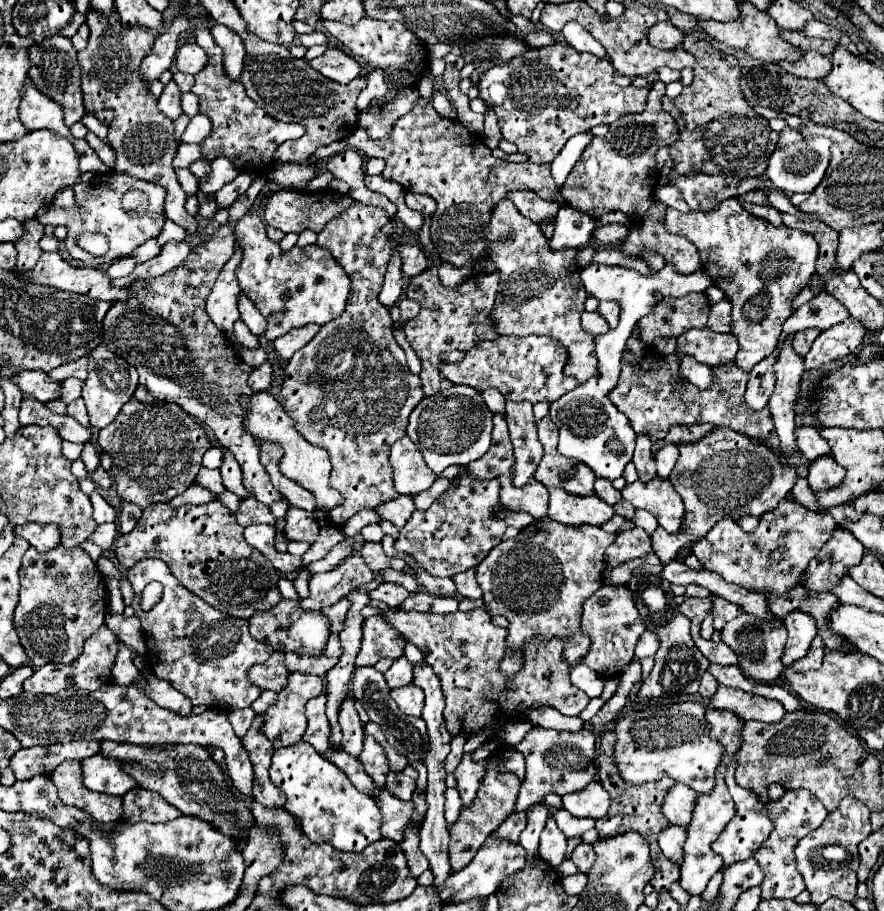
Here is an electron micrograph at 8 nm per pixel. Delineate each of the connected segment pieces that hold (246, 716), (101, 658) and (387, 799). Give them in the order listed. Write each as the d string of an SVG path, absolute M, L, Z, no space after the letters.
M244 708L244 710L232 710L228 712L228 720L236 732L236 736L242 740L242 736L246 736L246 732L250 730L250 724L254 720L254 710L252 708Z
M102 626L98 632L94 632L86 644L84 644L84 652L70 664L46 664L38 670L34 670L34 674L24 682L24 690L32 692L32 694L58 694L60 690L66 688L86 688L86 690L98 690L102 684L112 682L110 676L110 666L114 662L116 656L116 644L118 638L112 630L108 630L106 626Z
M382 788L372 798L382 812L382 828L380 828L382 838L388 838L388 840L394 840L394 842L402 840L404 830L406 830L410 820L416 822L416 826L420 826L422 816L418 816L414 812L412 802L404 802L404 800L398 800L398 798L390 796L390 792L386 792L386 788Z

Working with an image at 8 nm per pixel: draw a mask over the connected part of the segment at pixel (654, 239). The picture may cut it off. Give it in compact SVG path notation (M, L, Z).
M654 198L654 208L650 210L650 214L646 216L646 222L640 226L632 228L632 234L626 238L624 244L618 246L620 252L638 258L638 252L642 252L642 248L646 250L656 250L658 254L664 256L666 264L674 264L674 268L678 268L678 272L682 274L692 274L696 270L700 270L700 256L698 250L694 248L692 242L688 242L684 236L676 236L670 234L664 224L660 222L664 218L666 206L660 204Z

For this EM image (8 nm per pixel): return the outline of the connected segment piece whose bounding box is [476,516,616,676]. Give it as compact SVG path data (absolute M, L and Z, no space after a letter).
M550 516L544 520L536 520L512 540L500 542L496 548L488 552L488 556L482 560L482 564L476 568L478 584L484 592L484 608L490 614L502 614L508 618L508 652L504 660L500 662L500 670L508 676L520 670L522 658L520 658L520 646L524 640L532 636L564 636L570 642L566 642L564 660L574 666L582 660L582 656L588 652L590 640L580 630L580 614L584 600L594 594L600 588L600 576L604 572L604 550L616 540L616 534L608 534L602 528L594 528L590 524L582 524L582 528L570 528L568 524L558 524Z

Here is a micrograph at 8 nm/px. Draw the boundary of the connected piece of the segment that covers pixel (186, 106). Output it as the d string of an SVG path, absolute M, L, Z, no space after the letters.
M186 92L182 94L182 110L186 116L196 116L198 114L198 96L192 94L192 92Z

